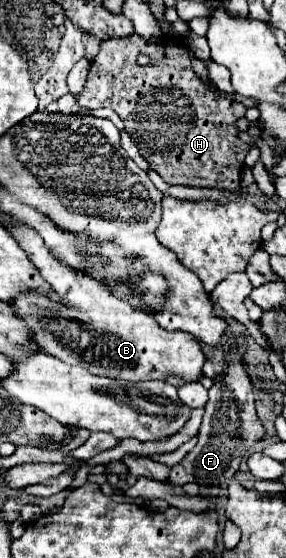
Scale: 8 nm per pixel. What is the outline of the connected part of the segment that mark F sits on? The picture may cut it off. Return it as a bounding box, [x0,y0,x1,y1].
[170,360,266,486]

